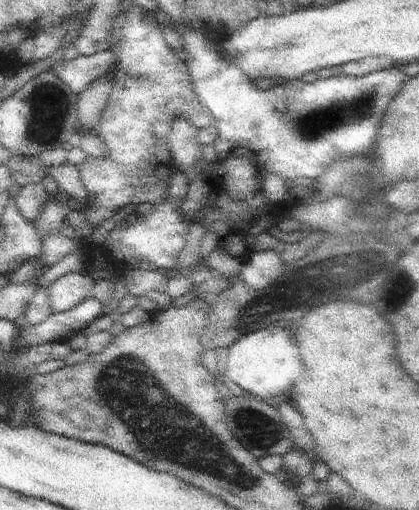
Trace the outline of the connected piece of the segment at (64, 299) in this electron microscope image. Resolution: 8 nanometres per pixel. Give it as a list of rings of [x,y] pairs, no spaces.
[[[68,272],[52,283],[47,292],[52,313],[61,313],[77,307],[88,297],[97,280],[83,272]]]

